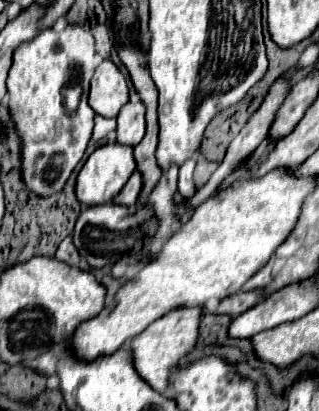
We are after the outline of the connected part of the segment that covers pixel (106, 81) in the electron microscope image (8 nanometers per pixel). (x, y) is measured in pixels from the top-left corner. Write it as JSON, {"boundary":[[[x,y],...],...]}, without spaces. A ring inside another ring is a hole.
{"boundary":[[[111,60],[99,62],[91,78],[89,106],[99,116],[115,118],[119,110],[127,104],[127,100],[129,100],[129,88],[121,70]]]}

